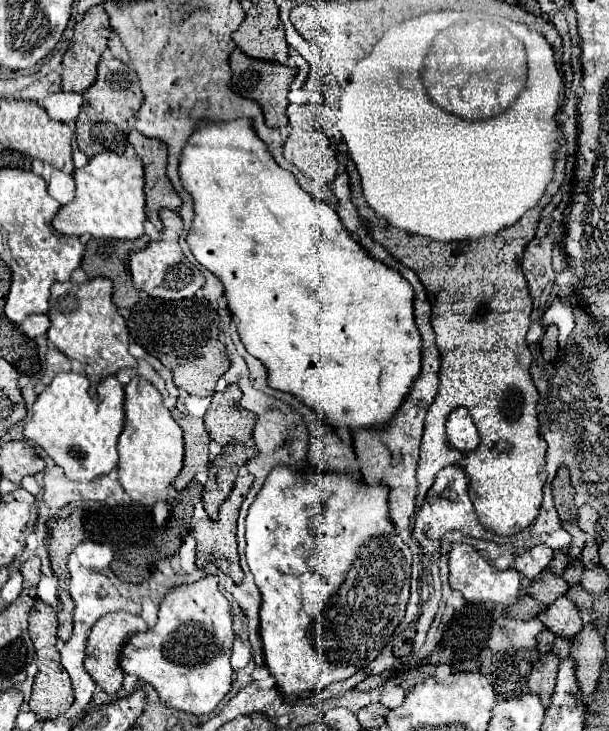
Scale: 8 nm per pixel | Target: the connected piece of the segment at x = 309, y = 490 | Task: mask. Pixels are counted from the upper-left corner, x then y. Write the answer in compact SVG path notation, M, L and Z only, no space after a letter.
M277 466L271 470L255 502L249 506L245 524L247 524L245 558L255 576L255 584L261 592L259 636L263 642L263 658L285 702L287 704L295 702L303 692L321 692L329 684L347 680L349 676L357 674L363 666L373 662L381 654L391 634L405 616L411 578L411 550L409 546L405 546L405 542L401 542L401 538L397 538L397 534L393 534L393 524L389 522L389 508L385 502L385 486L367 486L365 482L353 482L353 478L345 478L345 474L319 474L319 476L311 476L305 472L293 474L293 470L289 470L287 466Z

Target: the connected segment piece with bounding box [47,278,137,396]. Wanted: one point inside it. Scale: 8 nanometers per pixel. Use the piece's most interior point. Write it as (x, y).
(85, 324)

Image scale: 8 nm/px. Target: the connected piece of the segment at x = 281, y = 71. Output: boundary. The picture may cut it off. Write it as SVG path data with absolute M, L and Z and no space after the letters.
M239 48L233 50L233 54L229 56L229 64L233 70L233 78L231 78L231 90L235 94L241 94L243 98L249 98L253 102L257 102L263 110L265 116L265 124L269 128L279 128L279 126L287 126L287 94L289 94L289 84L293 82L297 68L289 68L289 66L281 66L275 62L265 62L265 60L255 60L255 58L247 58Z

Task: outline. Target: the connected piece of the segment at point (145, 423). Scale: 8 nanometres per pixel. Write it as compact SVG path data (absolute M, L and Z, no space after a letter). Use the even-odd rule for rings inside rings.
M135 376L135 378L129 382L129 386L125 388L125 412L127 412L125 430L123 430L123 434L119 436L119 446L117 446L117 450L119 450L119 468L117 468L117 472L119 472L119 482L121 482L123 490L125 490L135 502L139 502L139 504L143 504L143 506L147 506L147 508L153 508L155 502L167 500L167 490L171 488L173 480L177 478L177 474L179 474L181 468L183 468L183 430L181 430L181 426L171 418L169 410L163 406L163 398L161 398L159 390L157 390L153 384L149 384L145 378L139 378L139 376ZM147 470L149 470L149 474L153 474L151 478L155 478L155 480L143 480L143 478L147 478L147 476L145 476Z

